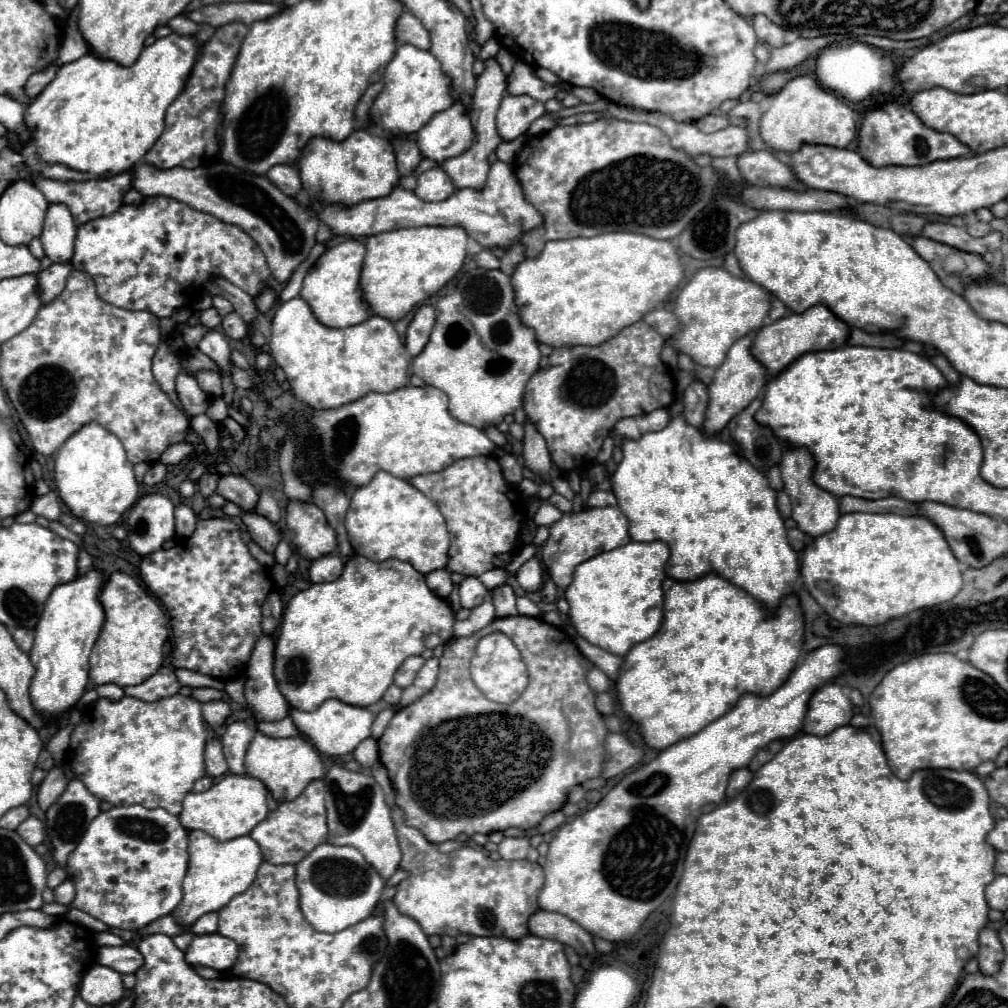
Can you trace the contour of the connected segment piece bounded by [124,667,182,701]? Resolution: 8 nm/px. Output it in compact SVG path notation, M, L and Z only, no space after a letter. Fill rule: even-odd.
M160 667L156 675L146 679L140 685L134 687L124 687L124 693L142 701L160 701L164 697L172 697L180 691L180 683L174 675L174 669L170 667Z

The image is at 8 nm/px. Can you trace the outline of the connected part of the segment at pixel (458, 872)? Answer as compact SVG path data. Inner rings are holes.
M398 805L392 807L392 821L398 835L398 845L402 851L400 869L408 871L408 877L396 885L394 905L400 913L414 919L426 935L450 935L456 937L458 933L468 935L504 935L510 939L518 939L528 935L528 915L538 909L536 897L544 885L544 873L538 863L530 861L494 861L482 849L476 847L462 847L450 853L440 853L434 843L430 843L416 827L406 825L404 813Z

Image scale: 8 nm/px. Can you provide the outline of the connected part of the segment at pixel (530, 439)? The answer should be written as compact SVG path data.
M530 421L524 423L524 459L526 459L528 469L548 479L552 459L546 449L544 437L538 433L538 429Z

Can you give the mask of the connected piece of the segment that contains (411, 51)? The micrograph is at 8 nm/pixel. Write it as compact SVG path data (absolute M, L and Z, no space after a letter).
M400 45L394 59L386 65L384 89L372 105L372 121L384 133L410 135L452 103L452 81L442 71L440 61L430 51L416 49L414 45Z

